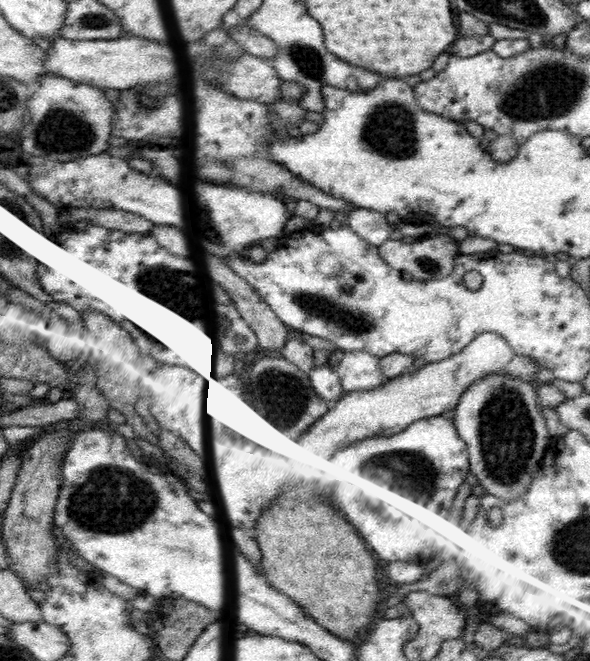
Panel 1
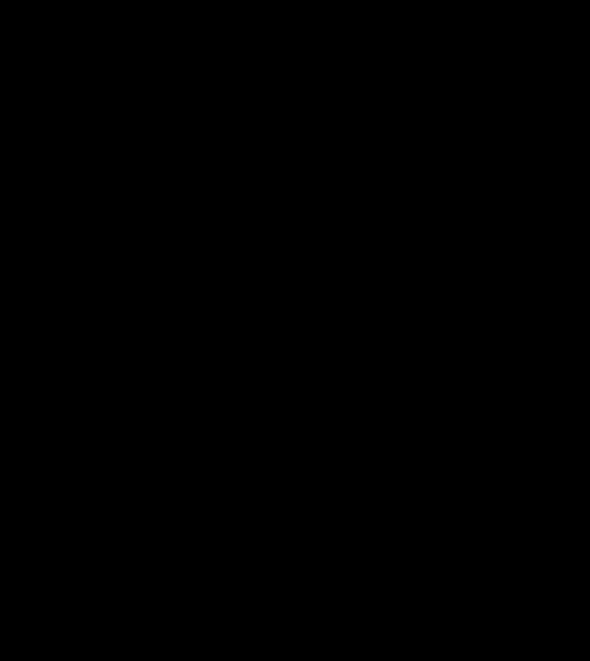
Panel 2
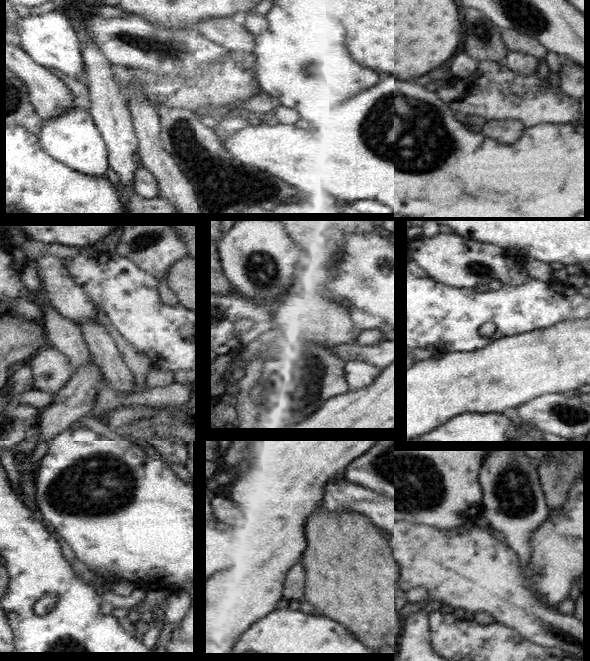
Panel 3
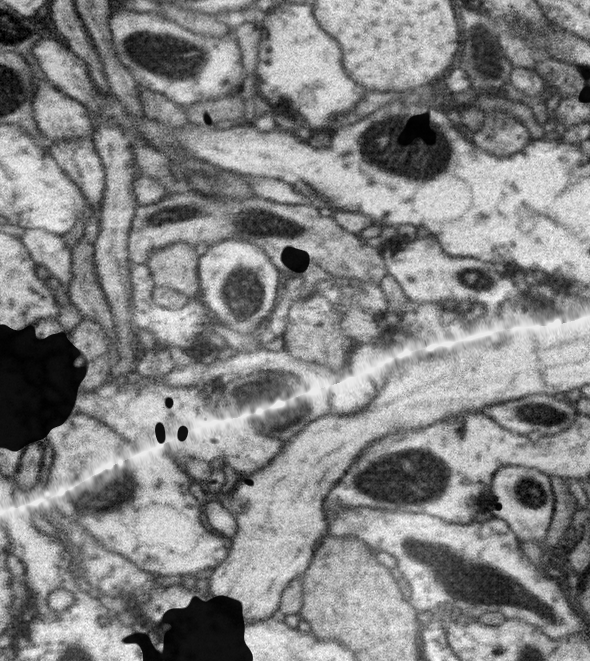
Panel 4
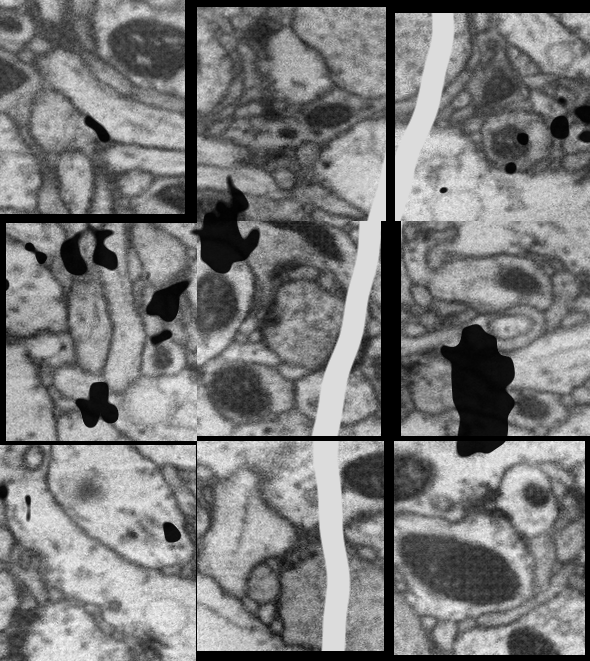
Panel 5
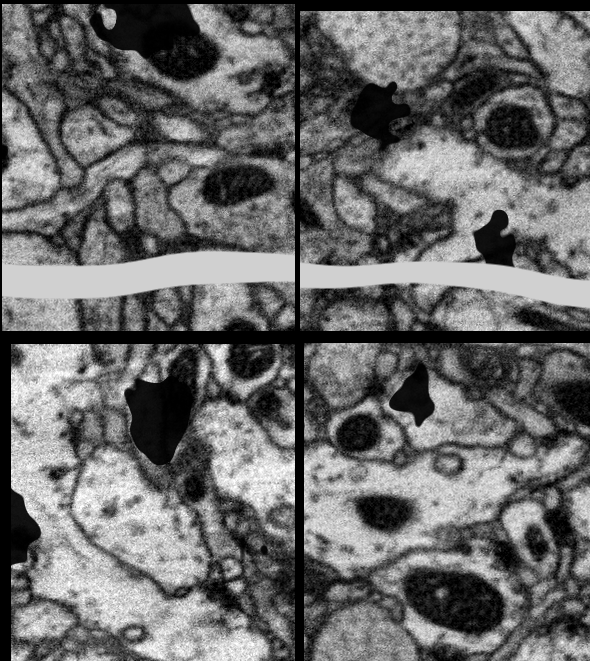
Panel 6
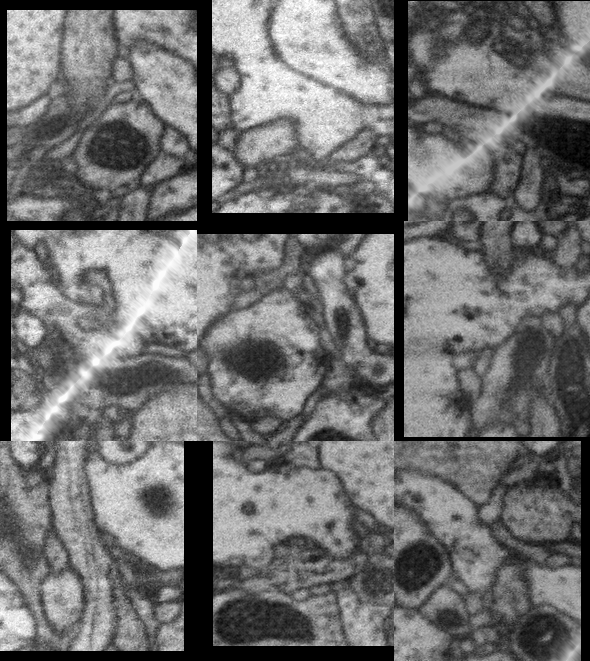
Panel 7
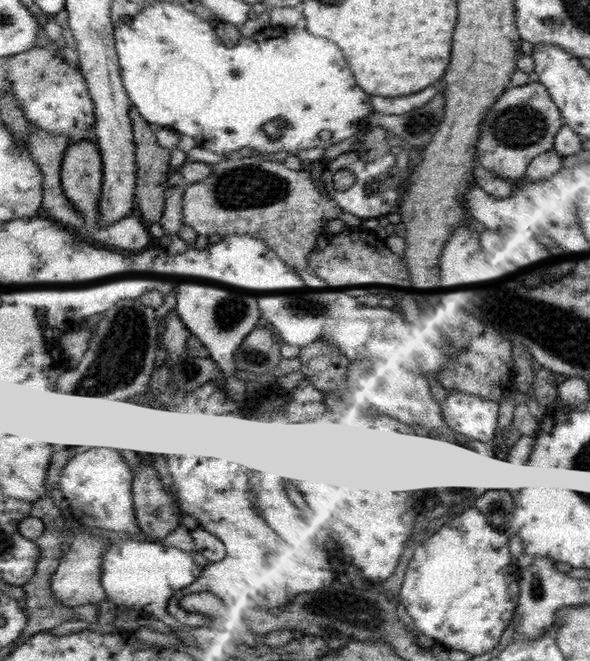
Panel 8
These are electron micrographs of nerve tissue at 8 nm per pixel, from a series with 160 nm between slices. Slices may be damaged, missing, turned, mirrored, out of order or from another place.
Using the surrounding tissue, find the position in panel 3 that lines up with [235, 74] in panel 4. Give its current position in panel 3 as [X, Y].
[239, 70]

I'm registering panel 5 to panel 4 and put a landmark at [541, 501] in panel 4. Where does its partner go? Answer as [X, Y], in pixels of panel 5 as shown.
[544, 498]

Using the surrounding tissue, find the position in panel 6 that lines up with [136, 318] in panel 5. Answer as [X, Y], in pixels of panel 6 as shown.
[155, 348]

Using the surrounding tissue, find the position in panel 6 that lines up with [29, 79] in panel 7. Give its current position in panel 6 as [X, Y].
[426, 60]

